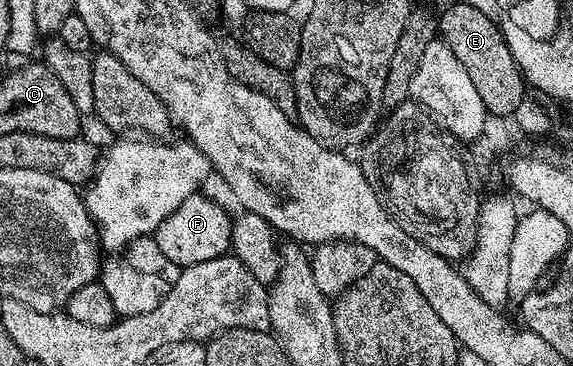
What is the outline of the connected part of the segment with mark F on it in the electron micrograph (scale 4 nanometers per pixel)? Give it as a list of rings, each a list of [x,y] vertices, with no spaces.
[[[196,193],[185,197],[165,221],[155,230],[154,241],[157,249],[169,257],[180,269],[192,267],[201,261],[213,261],[217,257],[228,254],[231,251],[231,225],[232,216],[227,216],[227,211],[219,203],[214,203],[204,193]]]

